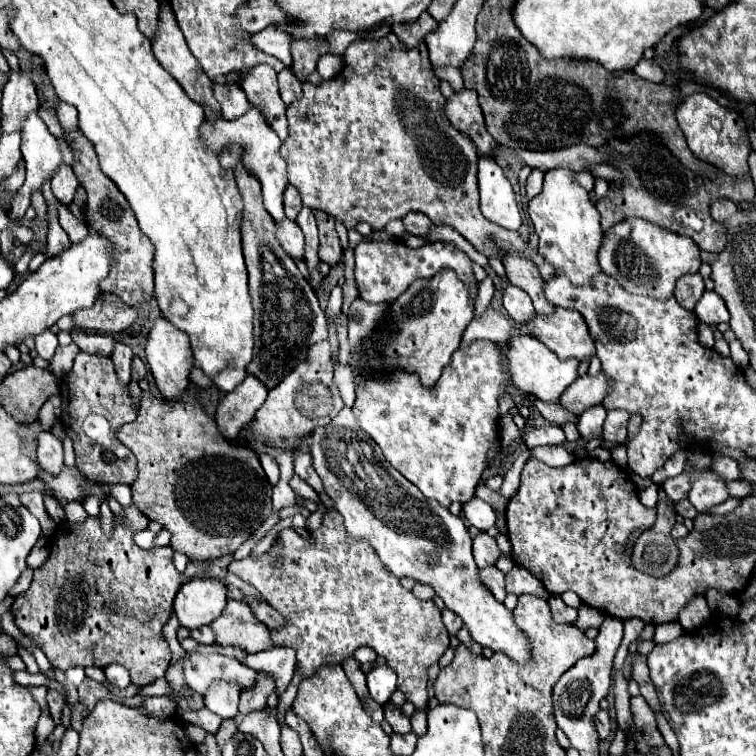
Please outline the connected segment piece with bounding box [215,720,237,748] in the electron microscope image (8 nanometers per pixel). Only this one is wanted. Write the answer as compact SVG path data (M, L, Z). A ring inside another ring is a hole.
M225 720L221 726L219 726L219 730L217 730L217 742L219 742L219 748L233 736L237 732L237 726L235 726L235 722L233 720Z

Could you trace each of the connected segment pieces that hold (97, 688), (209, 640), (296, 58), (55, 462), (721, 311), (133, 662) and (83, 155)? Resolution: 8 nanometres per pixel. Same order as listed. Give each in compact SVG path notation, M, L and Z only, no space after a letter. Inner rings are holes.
M86 678L78 687L79 701L87 708L89 712L94 708L96 702L101 699L117 700L117 697L106 687L98 682Z
M201 626L201 628L191 632L191 638L195 638L201 644L213 644L215 642L215 632L213 632L211 626Z
M293 40L291 42L291 54L293 54L293 66L291 70L295 76L305 82L307 74L311 74L317 66L317 60L329 52L327 42L319 44L315 40Z
M51 432L39 434L39 446L37 446L39 464L45 472L57 476L63 468L63 444L59 438L55 438Z
M705 292L699 304L695 306L695 314L705 324L719 324L729 322L729 310L725 308L725 302L715 292Z
M135 504L123 508L123 516L127 518L127 524L123 524L115 516L115 528L111 536L103 532L101 520L97 516L87 516L85 522L61 522L51 536L49 558L41 568L35 570L29 590L15 598L13 614L19 630L41 646L55 668L105 668L117 662L129 668L131 682L135 682L137 686L147 686L157 678L163 678L169 668L171 650L167 640L163 638L163 626L171 618L173 598L185 580L173 566L171 548L143 550L133 542L135 532L141 532L149 526L147 516Z
M79 130L65 132L65 138L67 138L67 142L73 150L73 156L75 156L73 172L89 196L89 200L87 200L87 226L95 228L97 232L101 232L105 238L109 238L115 244L113 266L111 266L109 276L101 282L101 290L117 294L129 306L143 304L145 300L149 300L153 296L153 278L155 278L153 254L155 254L155 248L153 248L151 240L141 232L141 228L135 220L135 214L133 214L129 202L125 200L125 196L119 192L115 182L101 172L93 144Z

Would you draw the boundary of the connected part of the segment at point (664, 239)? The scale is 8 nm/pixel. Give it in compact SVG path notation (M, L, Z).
M633 218L623 220L605 232L599 250L599 266L625 290L665 300L673 296L679 276L699 270L701 258L697 244L689 236L677 236L677 232L669 232L657 224L649 224L647 220Z

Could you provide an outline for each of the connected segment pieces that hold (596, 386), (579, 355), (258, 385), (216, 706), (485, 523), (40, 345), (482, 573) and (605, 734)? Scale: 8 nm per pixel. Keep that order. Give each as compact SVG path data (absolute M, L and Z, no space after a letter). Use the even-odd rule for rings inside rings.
M599 372L597 376L581 376L577 378L561 396L561 406L567 408L573 414L583 414L583 410L601 404L605 396L609 394L609 388L613 386L613 380Z
M555 308L549 316L533 316L527 324L527 334L545 342L561 360L593 358L595 344L589 336L581 314L569 308Z
M249 374L243 384L239 384L233 392L221 398L217 406L217 416L215 416L219 432L225 438L235 440L239 430L253 422L255 412L263 406L263 402L267 400L267 394L269 394L269 388L261 380Z
M219 680L217 684L209 686L203 700L205 708L211 710L213 714L221 718L235 718L235 714L239 712L239 696L241 696L241 686L237 682Z
M471 498L467 504L463 504L463 514L467 518L467 522L479 530L489 530L491 526L495 526L495 510L483 502L481 498Z
M43 330L41 334L35 336L35 350L45 360L53 358L57 346L59 346L59 340L57 340L57 336L51 330Z
M495 566L483 568L483 570L479 570L479 578L489 588L489 592L493 592L493 596L499 602L505 600L505 596L507 596L507 590L505 590L505 574L501 570L497 570Z
M599 710L597 716L595 716L595 726L597 726L597 732L601 736L601 740L609 738L611 736L611 716L607 710Z

